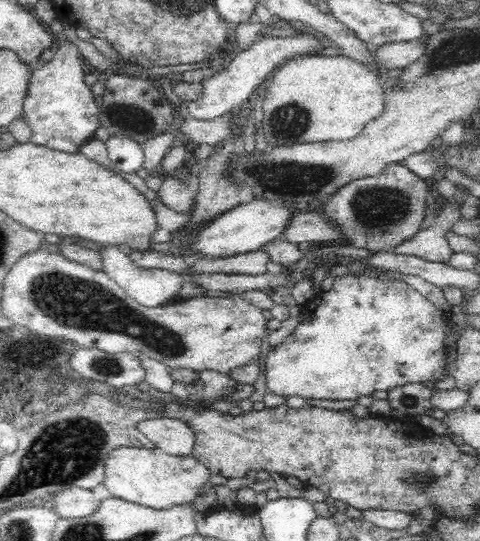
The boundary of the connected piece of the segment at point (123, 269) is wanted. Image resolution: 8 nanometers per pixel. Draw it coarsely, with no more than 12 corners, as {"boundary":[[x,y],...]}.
{"boundary":[[100,248],[101,270],[146,308],[178,296],[187,276],[137,267]]}

